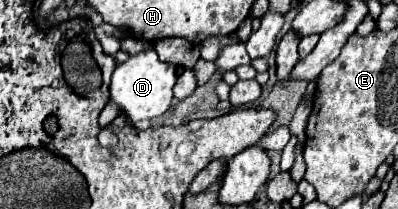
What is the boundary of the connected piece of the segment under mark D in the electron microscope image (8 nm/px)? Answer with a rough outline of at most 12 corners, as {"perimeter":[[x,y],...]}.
{"perimeter":[[155,50],[113,72],[99,126],[165,114],[175,66]]}

